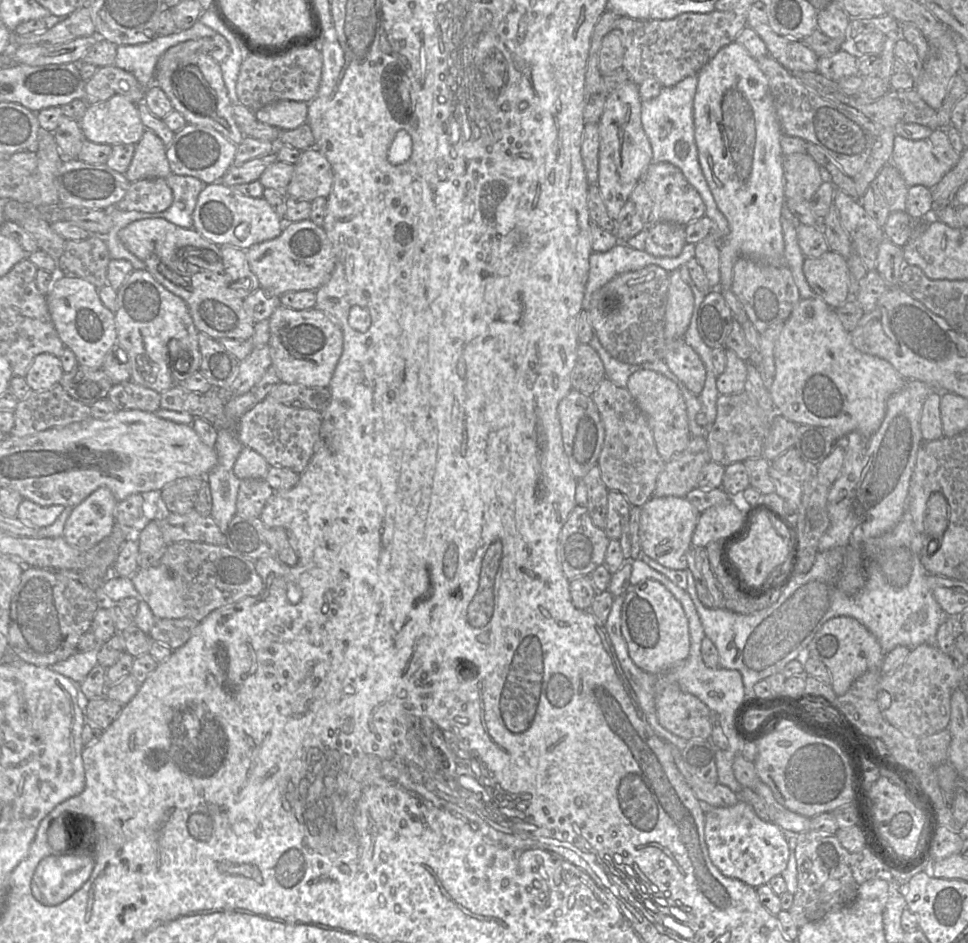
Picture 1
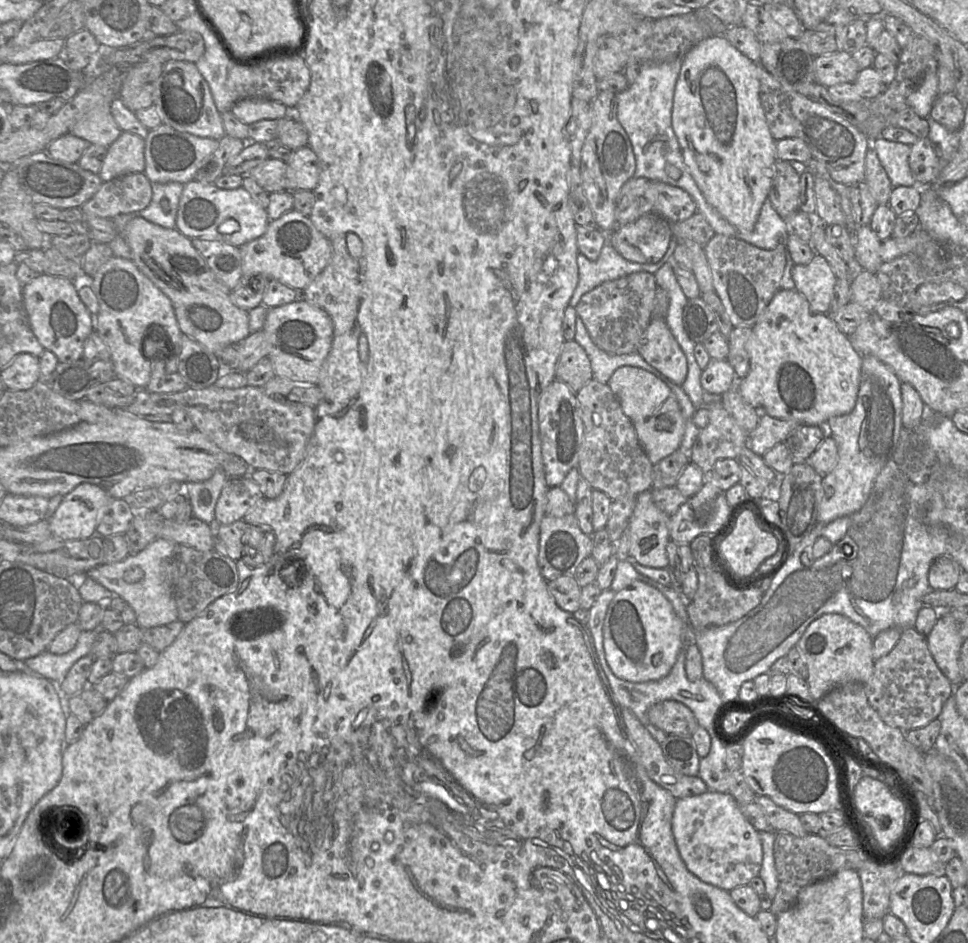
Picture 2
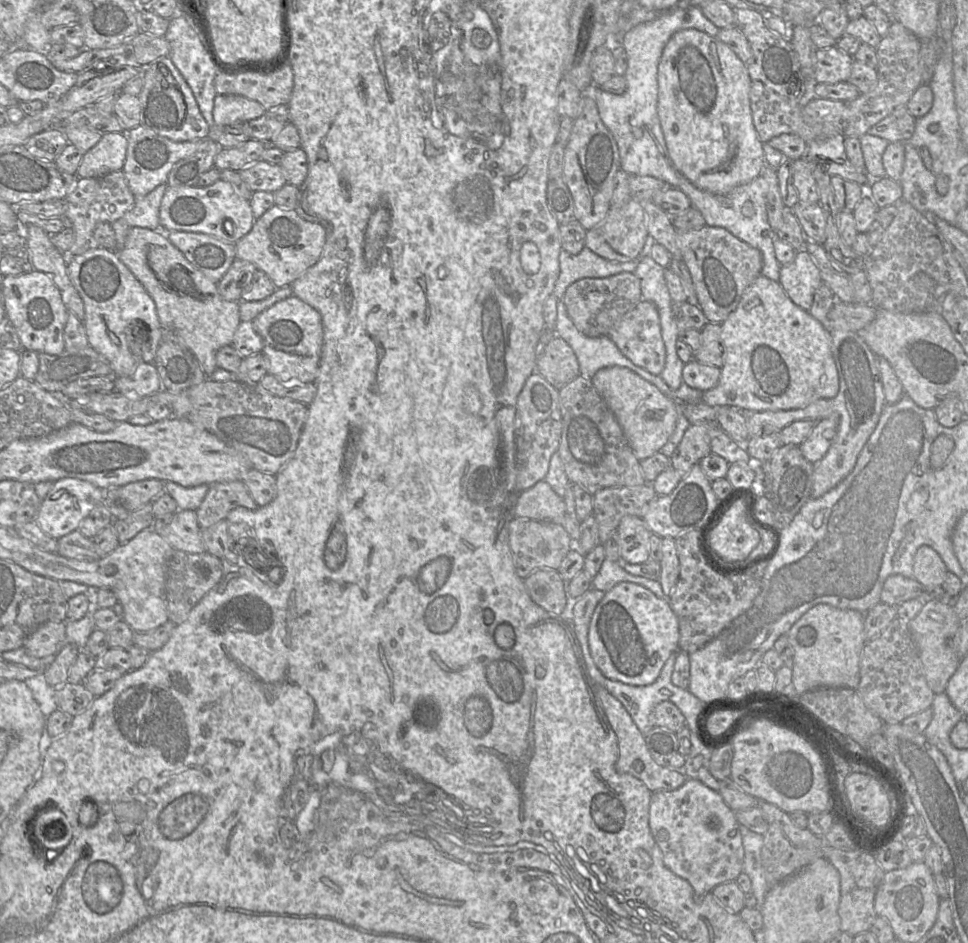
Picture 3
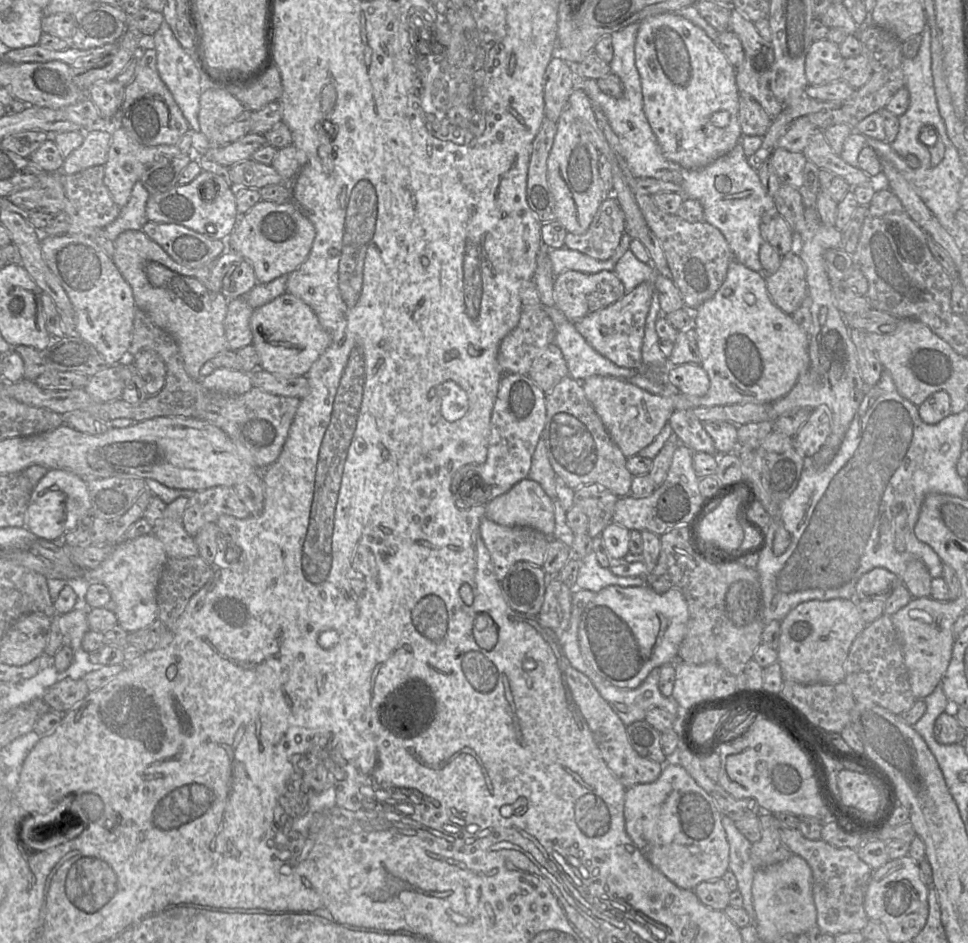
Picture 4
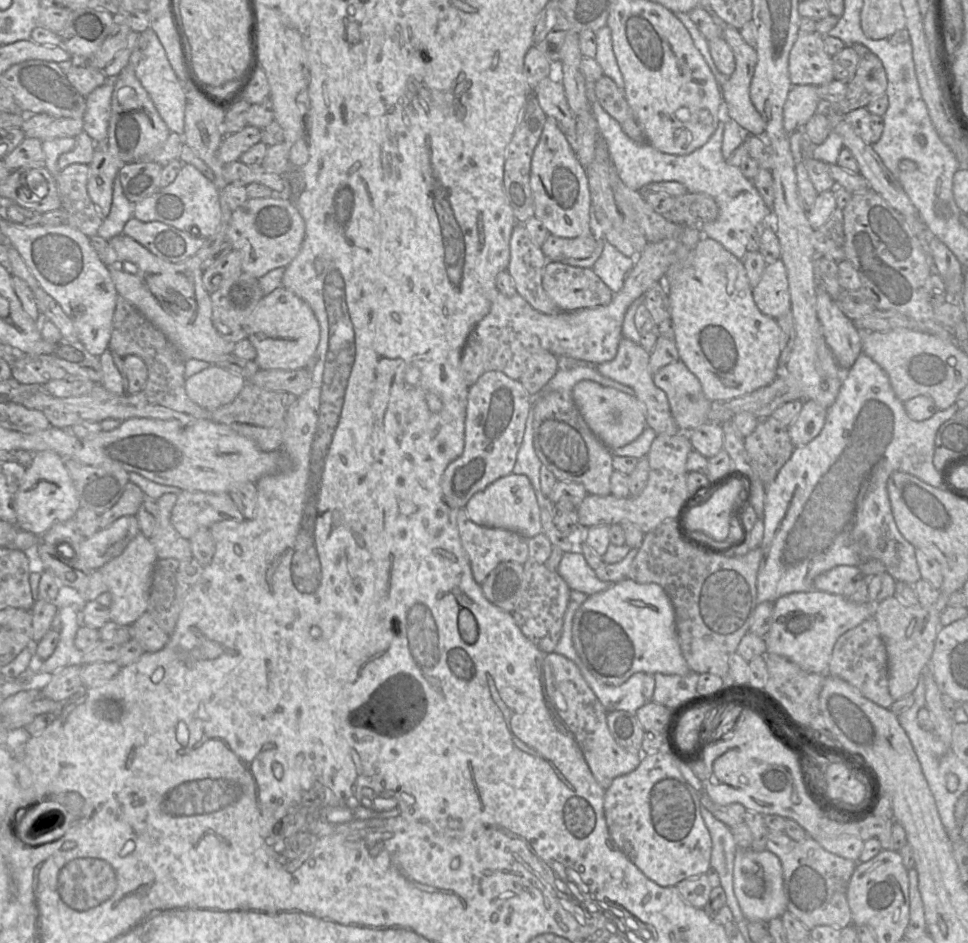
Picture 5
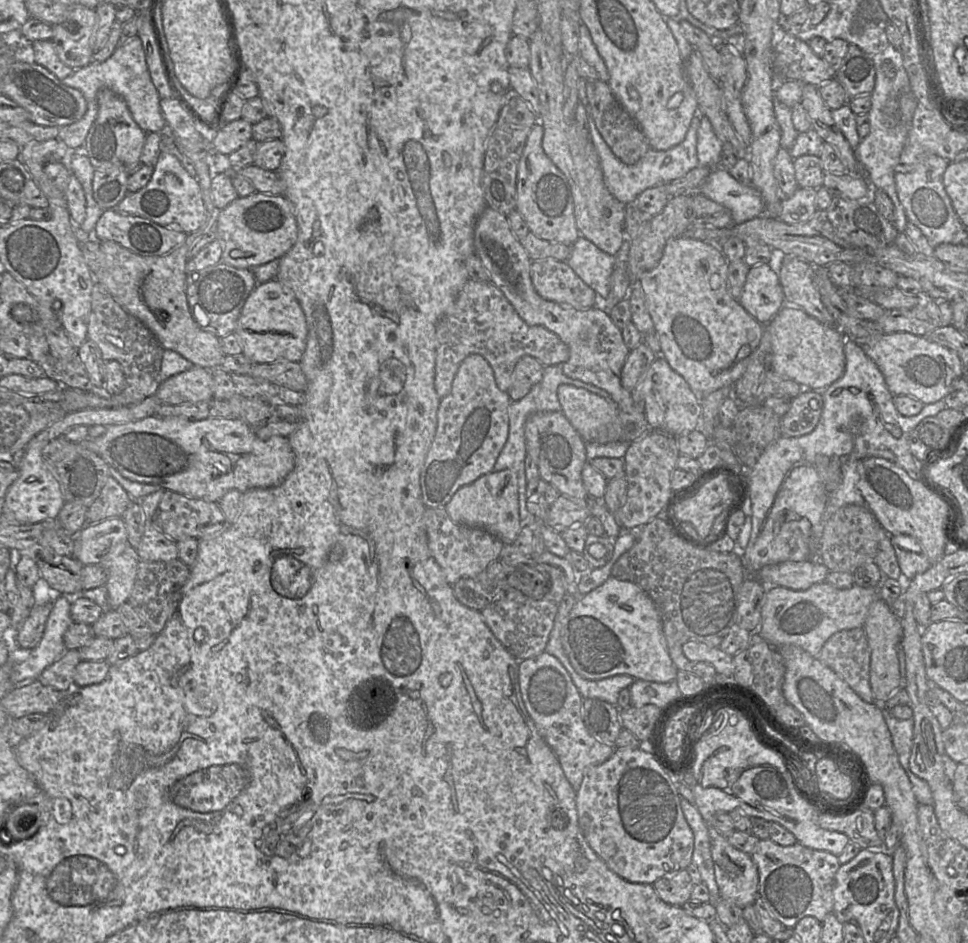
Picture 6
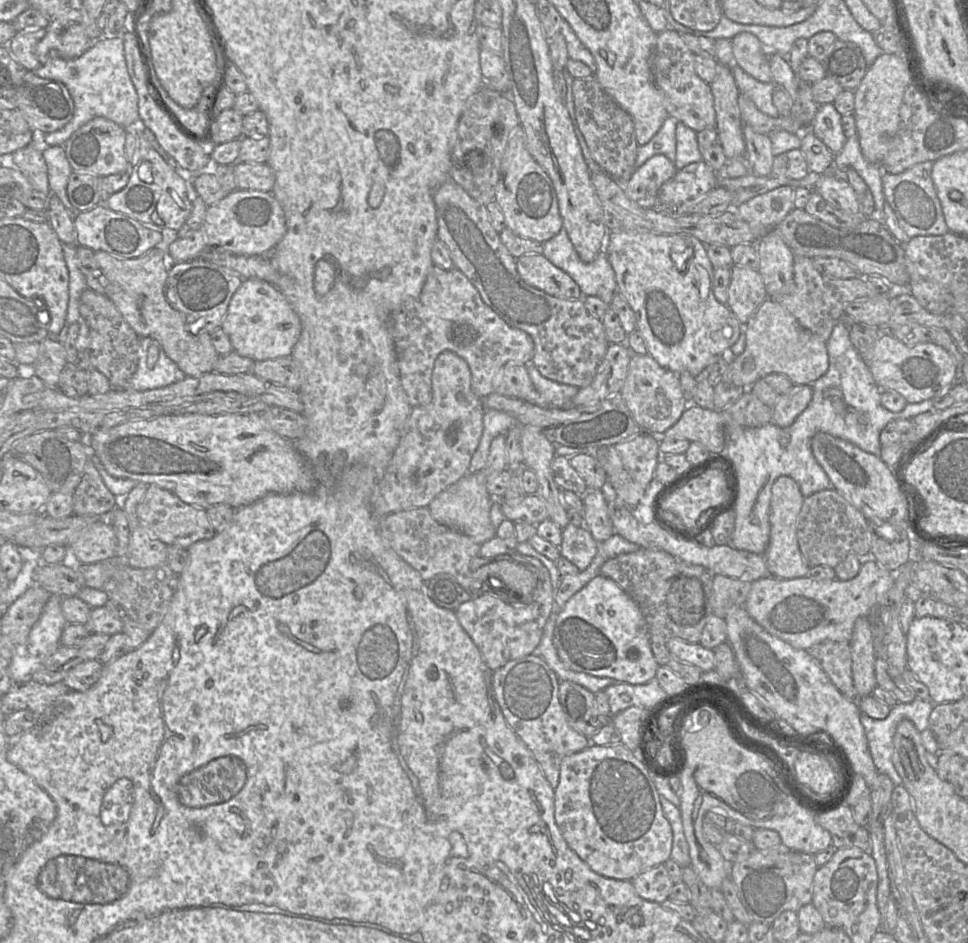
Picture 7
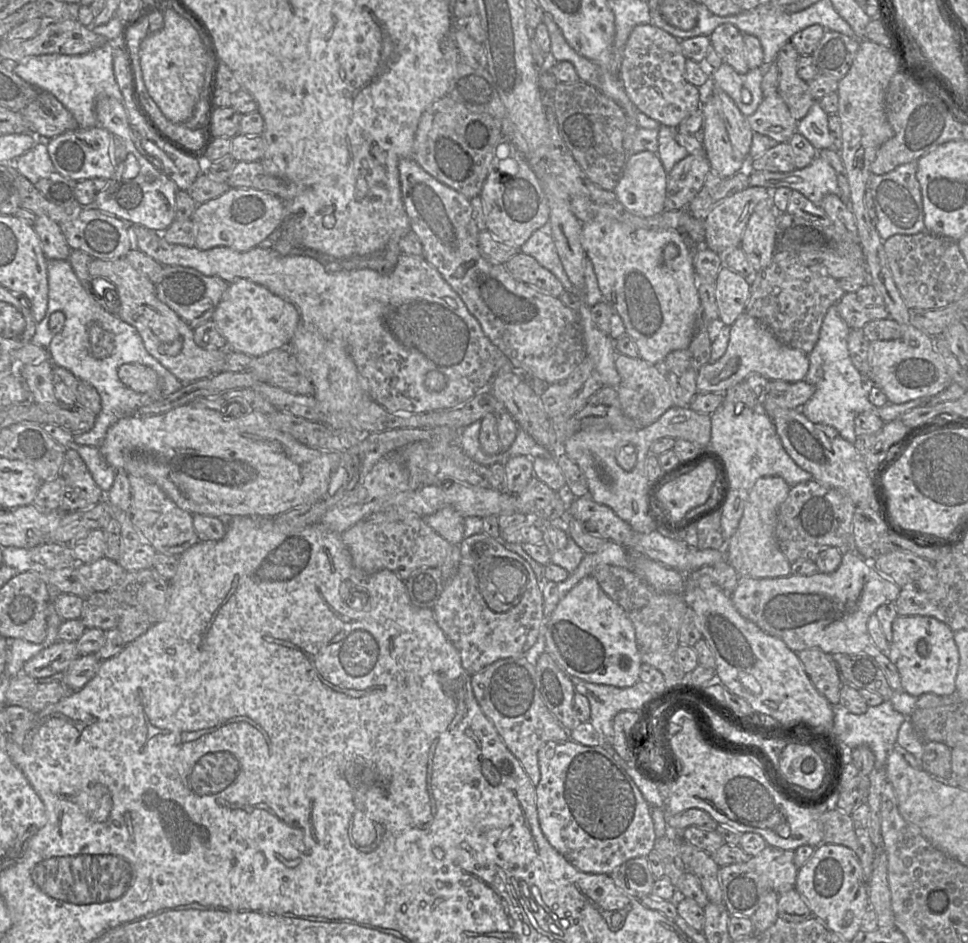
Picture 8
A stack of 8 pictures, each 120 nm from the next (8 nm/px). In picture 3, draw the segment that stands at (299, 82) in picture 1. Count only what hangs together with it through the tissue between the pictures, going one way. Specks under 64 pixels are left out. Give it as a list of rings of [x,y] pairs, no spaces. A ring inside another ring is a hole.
[[[290,64],[276,71],[254,70],[245,73],[218,72],[214,79],[217,94],[234,94],[259,102],[266,110],[287,105],[294,86]]]

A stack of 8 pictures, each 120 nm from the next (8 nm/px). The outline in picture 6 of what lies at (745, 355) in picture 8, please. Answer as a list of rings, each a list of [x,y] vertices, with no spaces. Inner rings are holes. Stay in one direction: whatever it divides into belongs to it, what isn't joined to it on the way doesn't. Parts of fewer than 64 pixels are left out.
[[[786,303],[766,324],[771,355],[769,370],[798,382],[803,389],[821,389],[837,381],[845,370],[846,338],[834,327],[826,326],[796,305]]]

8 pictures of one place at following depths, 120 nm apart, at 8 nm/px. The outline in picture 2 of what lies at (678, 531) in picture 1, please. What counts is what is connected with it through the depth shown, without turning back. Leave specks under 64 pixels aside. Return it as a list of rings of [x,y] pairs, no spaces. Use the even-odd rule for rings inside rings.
[[[650,491],[639,494],[628,522],[629,557],[639,564],[651,568],[669,568],[666,552],[670,541],[668,523],[670,515],[660,510],[653,502]]]

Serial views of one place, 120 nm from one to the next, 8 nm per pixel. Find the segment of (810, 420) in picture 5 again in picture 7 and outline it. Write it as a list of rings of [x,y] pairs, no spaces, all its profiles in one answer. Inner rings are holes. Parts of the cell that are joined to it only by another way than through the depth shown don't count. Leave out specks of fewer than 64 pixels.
[[[809,384],[794,386],[772,406],[772,422],[779,427],[788,427],[807,408],[812,400],[813,389]]]

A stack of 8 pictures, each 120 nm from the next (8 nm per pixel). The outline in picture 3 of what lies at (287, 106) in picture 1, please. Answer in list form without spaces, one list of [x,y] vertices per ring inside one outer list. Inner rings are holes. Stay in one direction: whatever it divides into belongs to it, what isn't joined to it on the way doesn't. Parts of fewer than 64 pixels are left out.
[[[217,94],[212,111],[216,125],[226,125],[261,117],[266,109],[257,101],[234,94]]]

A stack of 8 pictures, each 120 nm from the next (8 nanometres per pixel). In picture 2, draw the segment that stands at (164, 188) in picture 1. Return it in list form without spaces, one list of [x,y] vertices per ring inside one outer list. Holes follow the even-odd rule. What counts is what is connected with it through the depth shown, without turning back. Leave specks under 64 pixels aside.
[[[143,173],[126,174],[103,182],[97,193],[80,209],[86,214],[109,219],[138,213],[150,204],[152,186]]]

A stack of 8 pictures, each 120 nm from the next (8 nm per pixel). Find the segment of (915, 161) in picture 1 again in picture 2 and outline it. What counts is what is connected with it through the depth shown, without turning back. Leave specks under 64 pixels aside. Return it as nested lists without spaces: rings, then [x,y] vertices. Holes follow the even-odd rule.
[[[878,137],[871,141],[871,148],[876,152],[882,166],[893,186],[914,186],[921,189],[921,187],[933,186],[933,185],[920,185],[909,166],[909,155],[911,152],[911,146],[899,142],[893,142],[881,137]]]

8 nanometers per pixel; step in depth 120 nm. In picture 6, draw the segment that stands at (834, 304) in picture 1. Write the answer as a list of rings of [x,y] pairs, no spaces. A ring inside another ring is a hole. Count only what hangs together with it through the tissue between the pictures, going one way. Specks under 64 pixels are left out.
[[[777,261],[750,267],[738,300],[762,324],[768,323],[786,304],[777,272]]]

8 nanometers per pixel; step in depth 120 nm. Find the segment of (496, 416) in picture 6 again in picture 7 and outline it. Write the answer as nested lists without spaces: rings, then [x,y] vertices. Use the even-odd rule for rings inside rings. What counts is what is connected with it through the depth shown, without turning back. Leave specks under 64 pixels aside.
[[[450,351],[440,354],[432,373],[432,400],[424,406],[413,407],[393,456],[374,488],[371,509],[377,518],[402,510],[428,507],[440,492],[469,473],[472,456],[483,434],[486,409],[482,399],[472,391],[471,372],[467,362]]]

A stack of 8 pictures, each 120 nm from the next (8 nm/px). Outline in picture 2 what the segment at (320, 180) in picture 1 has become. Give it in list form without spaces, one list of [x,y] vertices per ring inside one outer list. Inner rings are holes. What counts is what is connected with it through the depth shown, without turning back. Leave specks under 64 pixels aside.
[[[304,146],[293,151],[287,163],[288,191],[311,190],[319,182],[319,159],[312,148]]]

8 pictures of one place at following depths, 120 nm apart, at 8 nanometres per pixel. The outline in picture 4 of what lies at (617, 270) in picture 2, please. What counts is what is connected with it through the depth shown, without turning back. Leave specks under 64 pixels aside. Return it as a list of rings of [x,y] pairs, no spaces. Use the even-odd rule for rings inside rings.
[[[624,234],[614,254],[604,261],[596,260],[581,252],[571,250],[566,247],[560,249],[547,248],[552,264],[553,274],[556,277],[568,270],[588,274],[597,273],[603,270],[613,272],[617,261],[629,249],[631,240],[633,240],[633,238],[628,234]]]

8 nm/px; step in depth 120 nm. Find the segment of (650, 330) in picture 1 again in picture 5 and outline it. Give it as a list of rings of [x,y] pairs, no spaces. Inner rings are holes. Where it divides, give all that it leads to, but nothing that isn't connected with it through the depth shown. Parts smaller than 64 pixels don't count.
[[[561,261],[546,264],[542,285],[560,312],[605,306],[615,295],[592,268],[574,267]]]

